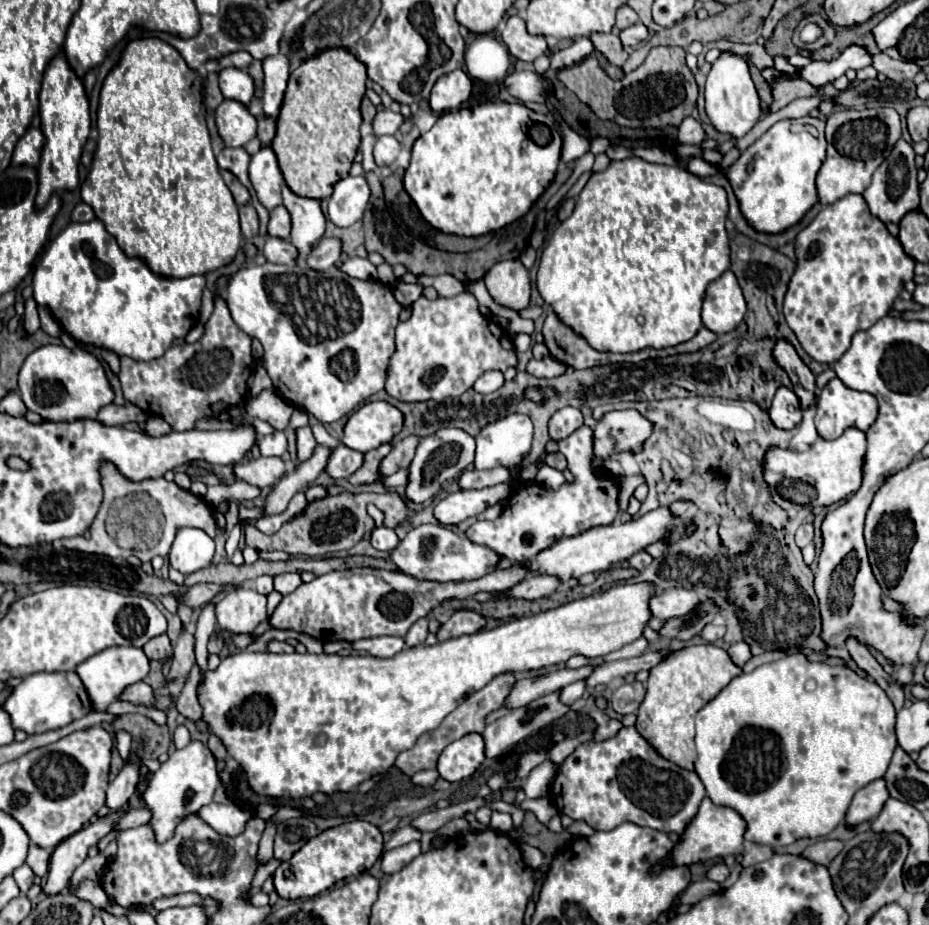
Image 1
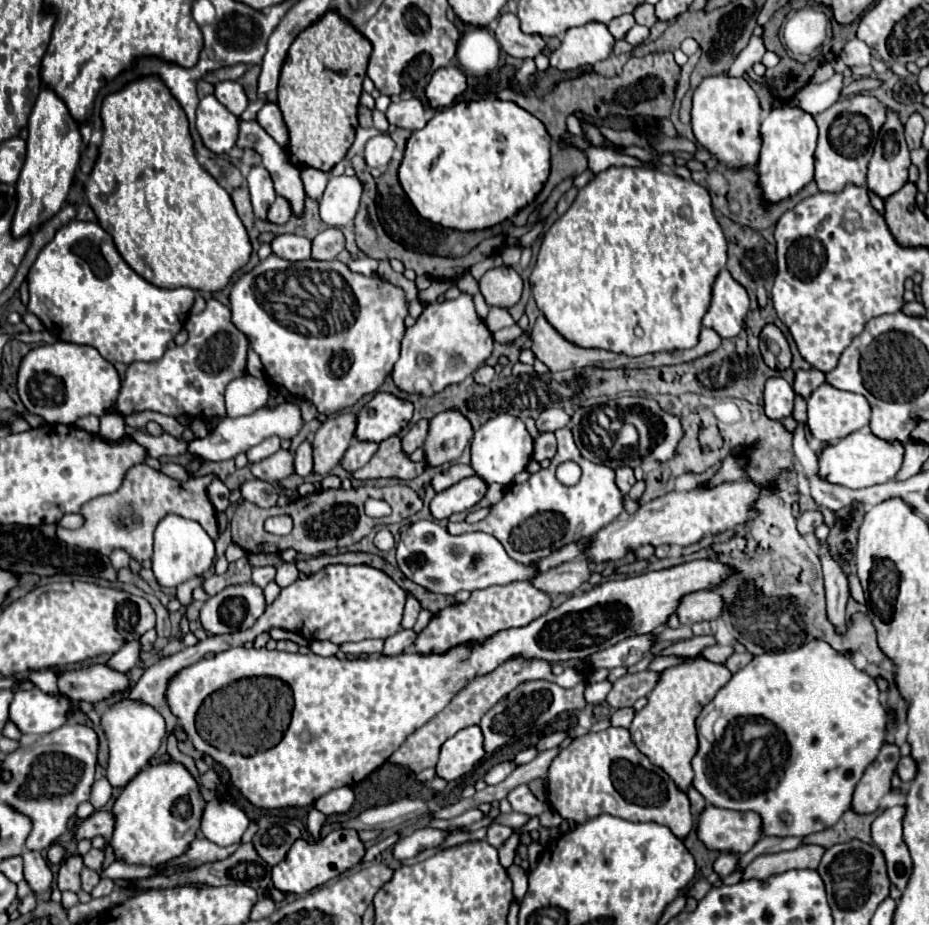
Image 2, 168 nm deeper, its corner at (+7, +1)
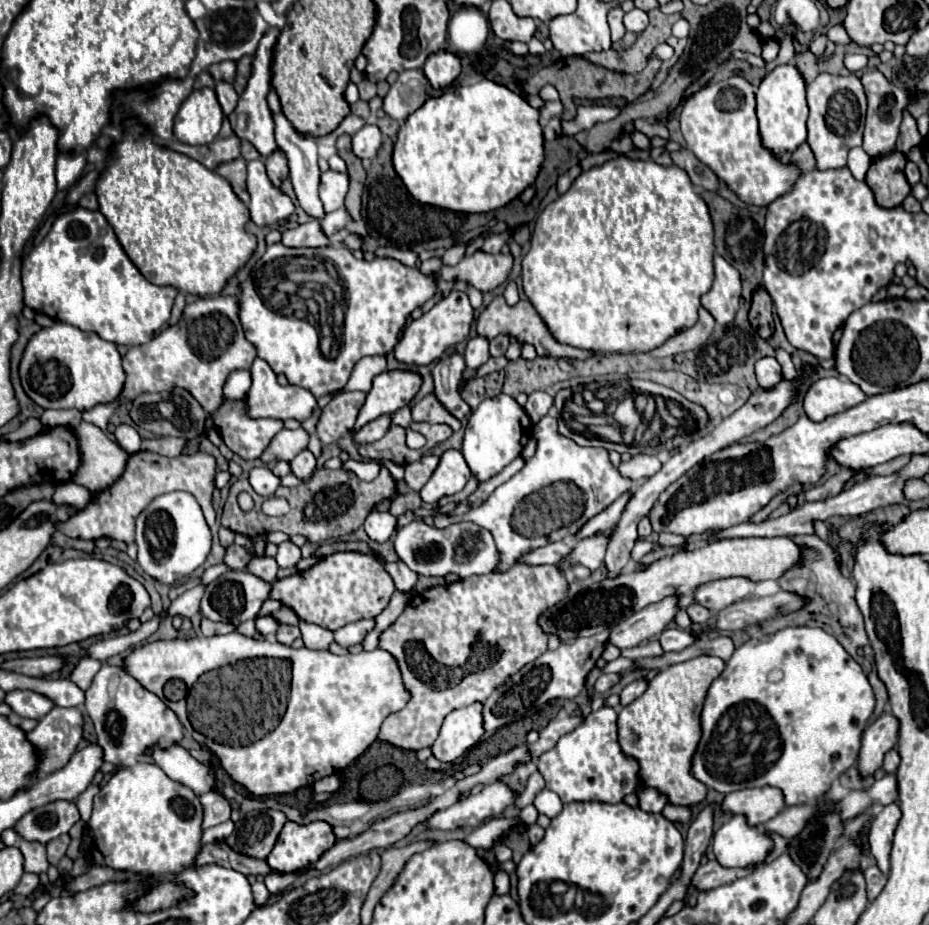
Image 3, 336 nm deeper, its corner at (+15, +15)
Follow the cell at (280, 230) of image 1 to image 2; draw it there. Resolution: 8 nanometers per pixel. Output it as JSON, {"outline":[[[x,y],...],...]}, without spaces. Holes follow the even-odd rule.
{"outline":[[[277,196],[275,204],[269,208],[267,212],[267,220],[273,224],[287,224],[291,218],[291,210],[289,210],[289,202],[285,202],[285,198]]]}

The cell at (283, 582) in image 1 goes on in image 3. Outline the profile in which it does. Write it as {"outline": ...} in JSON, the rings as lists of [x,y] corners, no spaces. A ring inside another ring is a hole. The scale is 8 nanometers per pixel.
{"outline":[[[283,542],[283,544],[279,544],[279,552],[275,558],[277,558],[277,564],[281,568],[295,566],[301,560],[301,548],[293,542]]]}

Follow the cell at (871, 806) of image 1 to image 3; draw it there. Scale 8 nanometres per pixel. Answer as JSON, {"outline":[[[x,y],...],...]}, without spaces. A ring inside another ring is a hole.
{"outline":[[[883,712],[873,720],[861,738],[859,770],[861,774],[873,774],[883,764],[883,756],[897,744],[899,720],[891,712]]]}

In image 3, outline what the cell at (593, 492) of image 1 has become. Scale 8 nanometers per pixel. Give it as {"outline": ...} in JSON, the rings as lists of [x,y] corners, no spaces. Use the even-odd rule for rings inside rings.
{"outline":[[[543,416],[533,426],[533,438],[537,440],[533,458],[513,478],[495,488],[485,502],[471,506],[461,516],[435,516],[437,528],[447,528],[455,522],[473,522],[489,530],[499,550],[501,570],[495,572],[507,572],[521,556],[535,548],[575,536],[587,520],[603,512],[631,486],[631,480],[621,476],[609,462],[605,448],[583,448],[571,438],[561,436],[557,420],[551,416]]]}

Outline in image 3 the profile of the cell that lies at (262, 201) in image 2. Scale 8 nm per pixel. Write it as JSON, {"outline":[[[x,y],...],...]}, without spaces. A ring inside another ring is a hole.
{"outline":[[[261,158],[247,162],[247,190],[251,194],[251,220],[257,226],[279,226],[287,222],[295,210],[291,198],[267,178]]]}

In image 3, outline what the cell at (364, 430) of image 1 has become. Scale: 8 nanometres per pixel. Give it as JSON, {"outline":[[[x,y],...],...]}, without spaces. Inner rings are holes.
{"outline":[[[387,370],[375,376],[373,388],[357,416],[353,430],[361,430],[369,420],[381,414],[395,414],[401,406],[407,406],[419,392],[423,378],[409,370]]]}

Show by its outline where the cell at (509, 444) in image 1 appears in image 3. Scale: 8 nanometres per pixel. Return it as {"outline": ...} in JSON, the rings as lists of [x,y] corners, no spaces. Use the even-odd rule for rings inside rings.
{"outline":[[[499,394],[493,398],[485,398],[473,412],[465,428],[465,438],[463,438],[463,456],[475,476],[477,482],[487,482],[491,476],[501,472],[507,464],[511,464],[525,444],[529,442],[533,432],[533,424],[527,416],[527,412],[515,402],[513,396]]]}

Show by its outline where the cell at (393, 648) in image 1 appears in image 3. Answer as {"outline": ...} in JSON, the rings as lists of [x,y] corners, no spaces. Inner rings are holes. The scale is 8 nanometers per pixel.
{"outline":[[[365,618],[365,620],[357,620],[351,622],[339,630],[335,630],[335,642],[343,648],[349,648],[353,644],[361,644],[363,638],[367,636],[367,632],[371,632],[375,626],[373,618]]]}

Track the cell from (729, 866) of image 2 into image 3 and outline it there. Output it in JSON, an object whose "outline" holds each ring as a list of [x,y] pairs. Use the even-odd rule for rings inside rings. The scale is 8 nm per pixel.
{"outline":[[[741,814],[731,816],[713,836],[713,852],[725,868],[757,866],[765,862],[771,850],[771,836],[757,826],[749,826]]]}

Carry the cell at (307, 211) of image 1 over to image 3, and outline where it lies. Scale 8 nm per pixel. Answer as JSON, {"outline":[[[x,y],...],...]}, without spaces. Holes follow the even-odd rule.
{"outline":[[[269,30],[263,40],[259,42],[259,48],[257,48],[257,54],[253,58],[253,74],[247,82],[247,88],[245,92],[239,96],[239,104],[237,108],[229,114],[229,122],[231,122],[231,128],[237,136],[241,136],[241,140],[249,140],[259,152],[261,156],[269,156],[269,152],[273,152],[273,148],[277,148],[275,144],[275,122],[273,122],[273,114],[269,110],[269,104],[267,104],[267,94],[269,90],[273,88],[271,86],[271,62],[273,62],[273,48],[277,44],[277,30]]]}

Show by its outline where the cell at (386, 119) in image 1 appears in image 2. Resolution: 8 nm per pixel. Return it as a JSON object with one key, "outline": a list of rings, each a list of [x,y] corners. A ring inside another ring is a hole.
{"outline":[[[417,98],[401,100],[399,104],[391,104],[385,116],[391,126],[399,126],[407,130],[421,130],[427,124],[423,116],[423,104]]]}

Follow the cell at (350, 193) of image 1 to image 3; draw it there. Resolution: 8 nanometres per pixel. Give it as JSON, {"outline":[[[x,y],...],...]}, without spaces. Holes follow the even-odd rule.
{"outline":[[[327,170],[325,174],[321,174],[319,198],[321,198],[323,206],[325,206],[325,212],[333,212],[333,210],[343,206],[343,200],[345,200],[345,194],[347,194],[347,186],[349,186],[347,174],[333,172],[333,170]]]}

